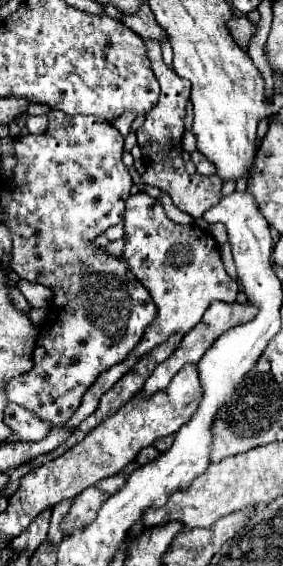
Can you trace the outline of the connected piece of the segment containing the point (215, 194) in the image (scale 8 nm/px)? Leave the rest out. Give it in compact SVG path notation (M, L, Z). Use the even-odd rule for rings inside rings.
M150 43L150 45L146 45L146 51L148 51L148 59L152 63L152 71L154 71L154 75L156 75L160 87L162 87L162 93L160 93L156 107L150 109L150 113L146 113L144 125L136 131L138 145L144 153L144 165L146 165L146 173L142 175L142 183L154 185L154 187L166 191L180 211L198 219L206 209L210 209L212 205L216 205L220 201L222 181L218 181L218 177L188 175L184 171L182 135L184 135L186 103L190 99L190 83L186 79L178 77L172 69L168 69L164 65L160 45Z

